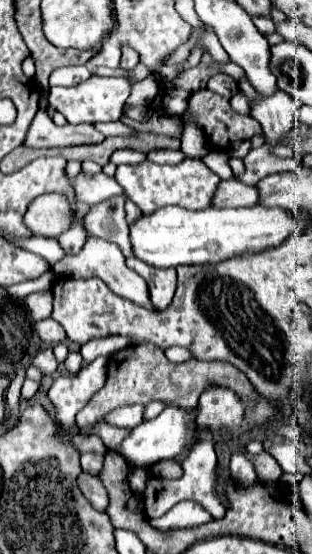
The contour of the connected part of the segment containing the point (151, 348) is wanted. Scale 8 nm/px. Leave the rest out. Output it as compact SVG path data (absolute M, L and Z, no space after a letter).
M134 344L128 346L108 358L106 366L106 384L90 398L90 404L78 412L75 417L76 425L83 430L102 422L108 412L112 412L118 406L130 406L130 404L148 404L152 400L164 402L166 406L176 406L182 410L194 410L198 406L198 398L208 386L222 386L230 388L232 392L238 392L240 400L252 402L254 406L246 414L248 424L254 428L258 424L268 422L274 414L276 408L250 384L246 374L242 374L238 368L234 368L228 362L202 362L202 360L190 360L184 364L172 364L166 356L164 350L160 350L154 344Z

